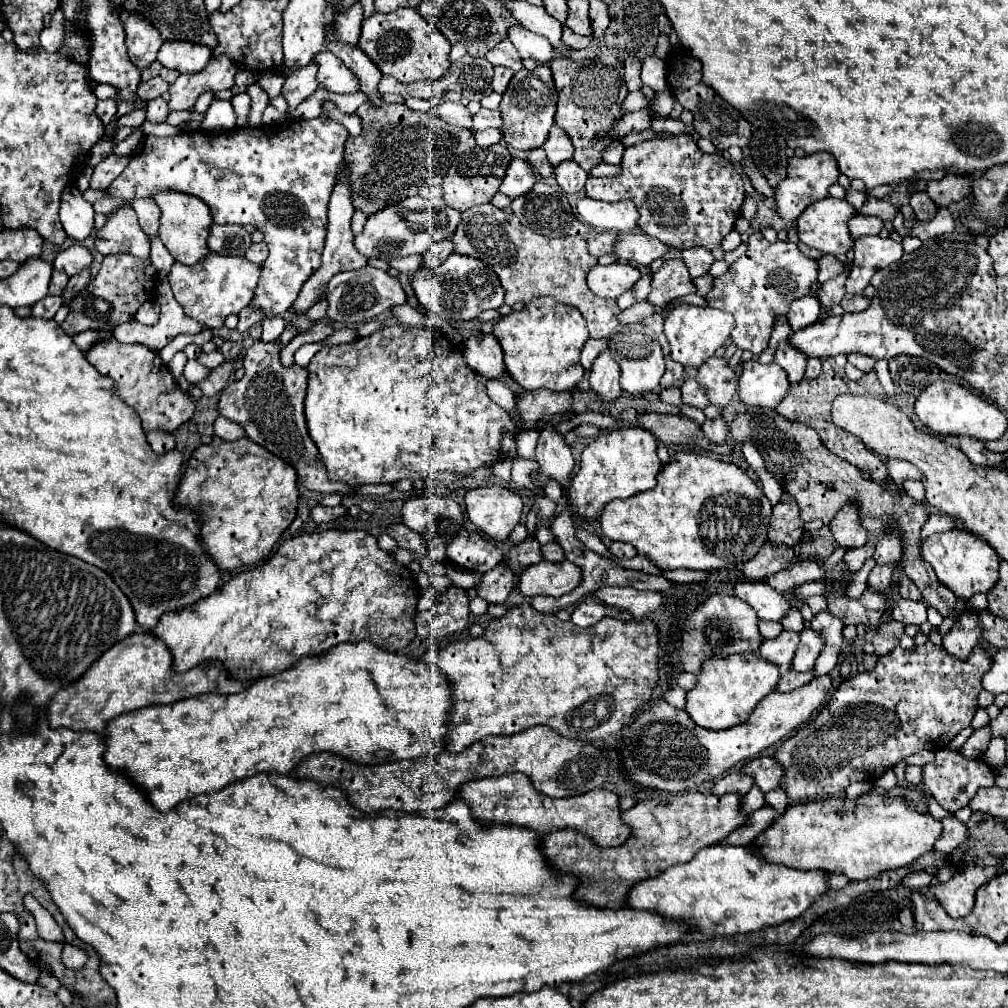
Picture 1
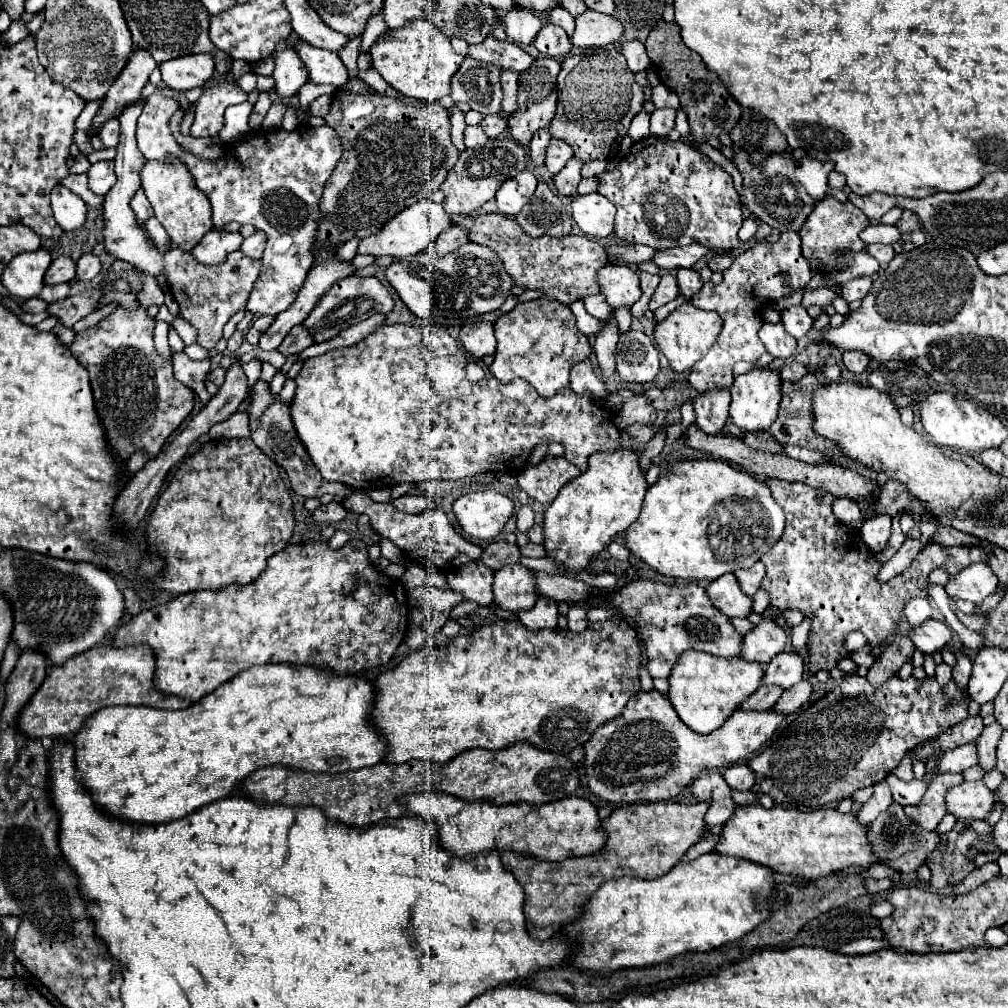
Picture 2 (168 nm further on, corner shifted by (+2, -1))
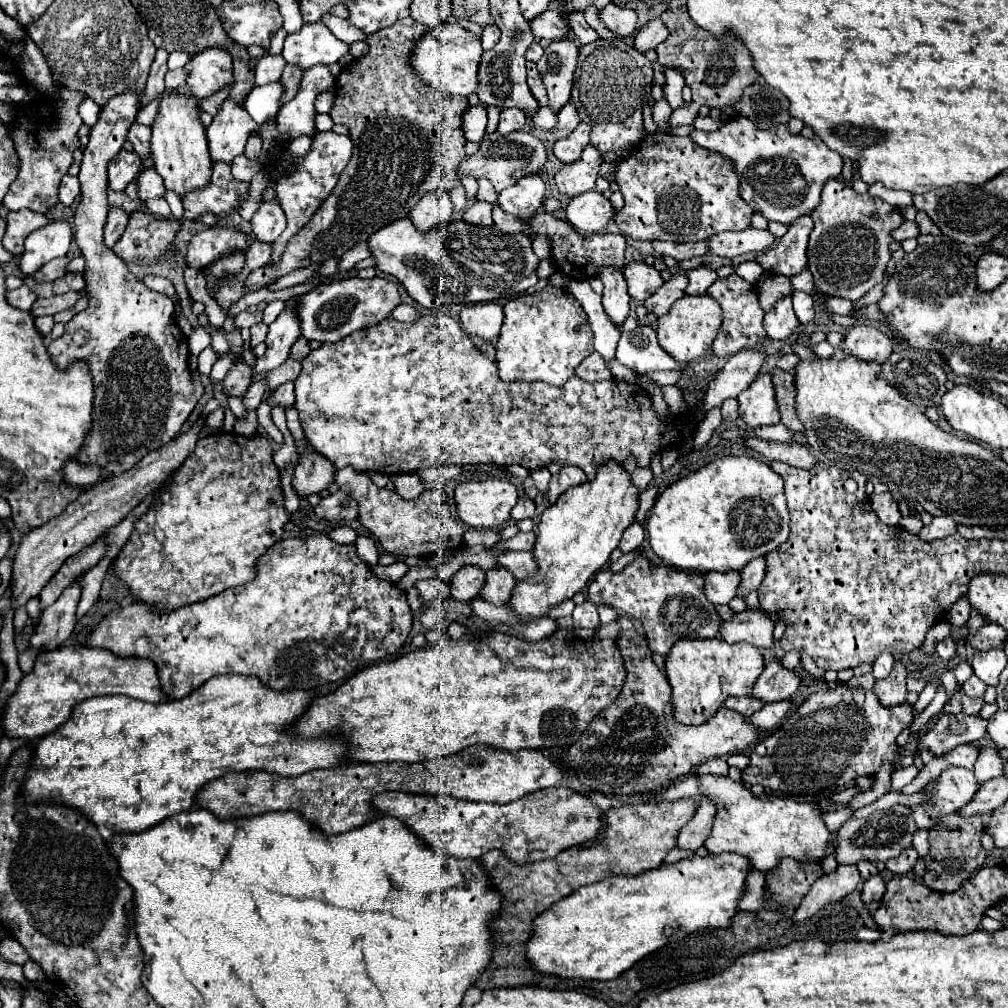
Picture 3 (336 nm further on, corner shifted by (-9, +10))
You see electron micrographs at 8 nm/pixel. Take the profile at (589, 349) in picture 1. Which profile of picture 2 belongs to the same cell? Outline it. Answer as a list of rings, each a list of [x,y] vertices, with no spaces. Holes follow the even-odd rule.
[[[584,359],[576,367],[572,367],[570,389],[576,395],[584,395],[584,397],[592,397],[592,399],[602,399],[602,397],[608,395],[604,381],[594,375],[590,359]]]

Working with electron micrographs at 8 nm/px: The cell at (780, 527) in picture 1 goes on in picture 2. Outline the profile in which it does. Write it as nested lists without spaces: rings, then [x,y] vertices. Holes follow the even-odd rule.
[[[766,479],[766,485],[786,513],[786,529],[772,551],[762,557],[766,565],[762,587],[770,595],[770,607],[778,611],[798,609],[806,617],[812,617],[808,637],[812,673],[820,669],[830,671],[836,667],[836,657],[840,653],[848,655],[844,651],[844,639],[852,631],[862,631],[870,645],[878,645],[888,639],[890,633],[896,633],[904,605],[914,597],[928,597],[926,583],[932,567],[944,565],[948,573],[954,575],[974,561],[988,561],[980,547],[944,547],[940,543],[930,543],[918,553],[908,571],[896,575],[888,583],[878,583],[876,573],[880,565],[874,553],[862,543],[858,529],[834,519],[834,497],[830,493],[780,479]]]

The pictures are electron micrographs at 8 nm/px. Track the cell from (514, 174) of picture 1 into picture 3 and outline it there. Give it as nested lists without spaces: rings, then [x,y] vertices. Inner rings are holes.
[[[529,174],[515,186],[509,186],[507,190],[499,192],[497,204],[507,214],[527,220],[543,206],[543,198],[545,198],[545,182],[539,178],[539,174]]]

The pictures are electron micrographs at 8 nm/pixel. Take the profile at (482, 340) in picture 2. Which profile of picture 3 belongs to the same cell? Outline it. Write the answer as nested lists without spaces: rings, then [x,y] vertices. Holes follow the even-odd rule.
[[[495,302],[469,304],[461,310],[459,320],[469,334],[481,336],[483,340],[493,340],[499,336],[503,324],[503,306]]]

